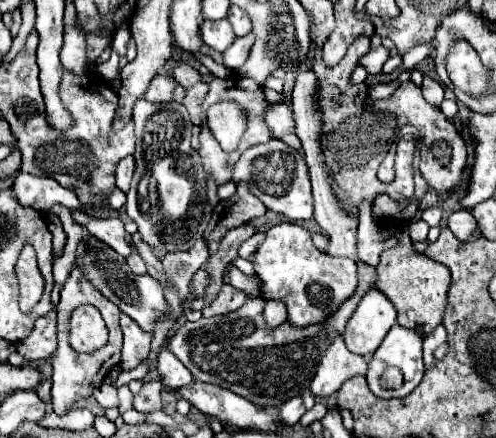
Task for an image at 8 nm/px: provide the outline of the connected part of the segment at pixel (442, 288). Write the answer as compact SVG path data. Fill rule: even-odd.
M407 228L397 230L399 244L381 252L381 260L377 266L377 288L393 302L397 308L397 322L405 328L419 328L423 336L429 336L443 320L443 312L447 306L447 290L451 276L443 264L429 260L427 256L415 252Z

